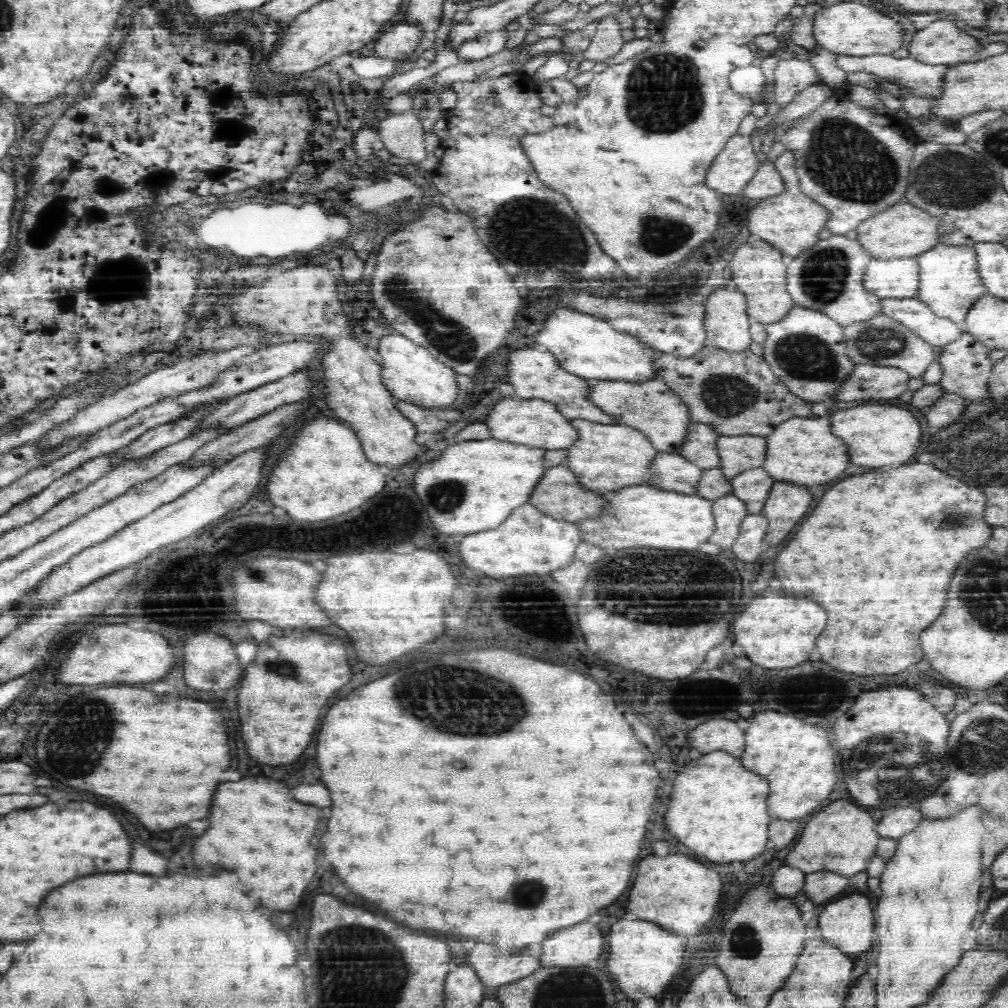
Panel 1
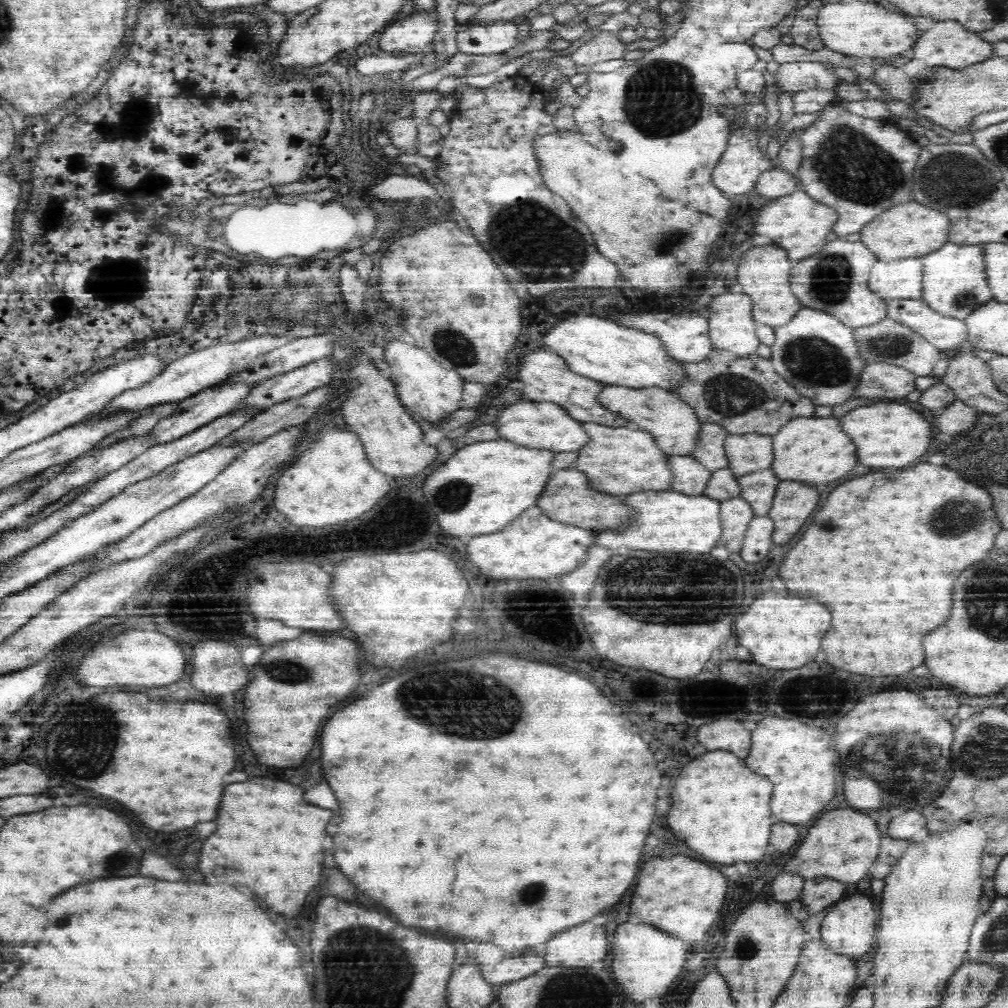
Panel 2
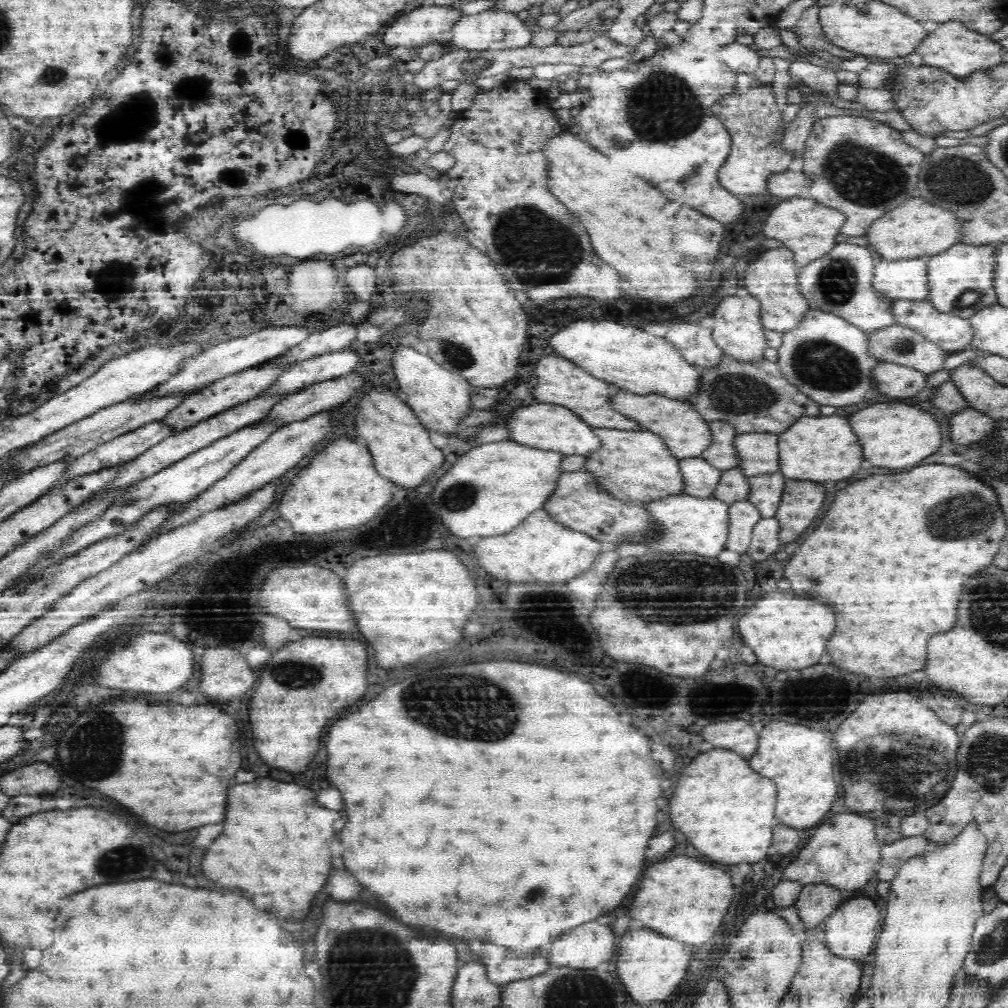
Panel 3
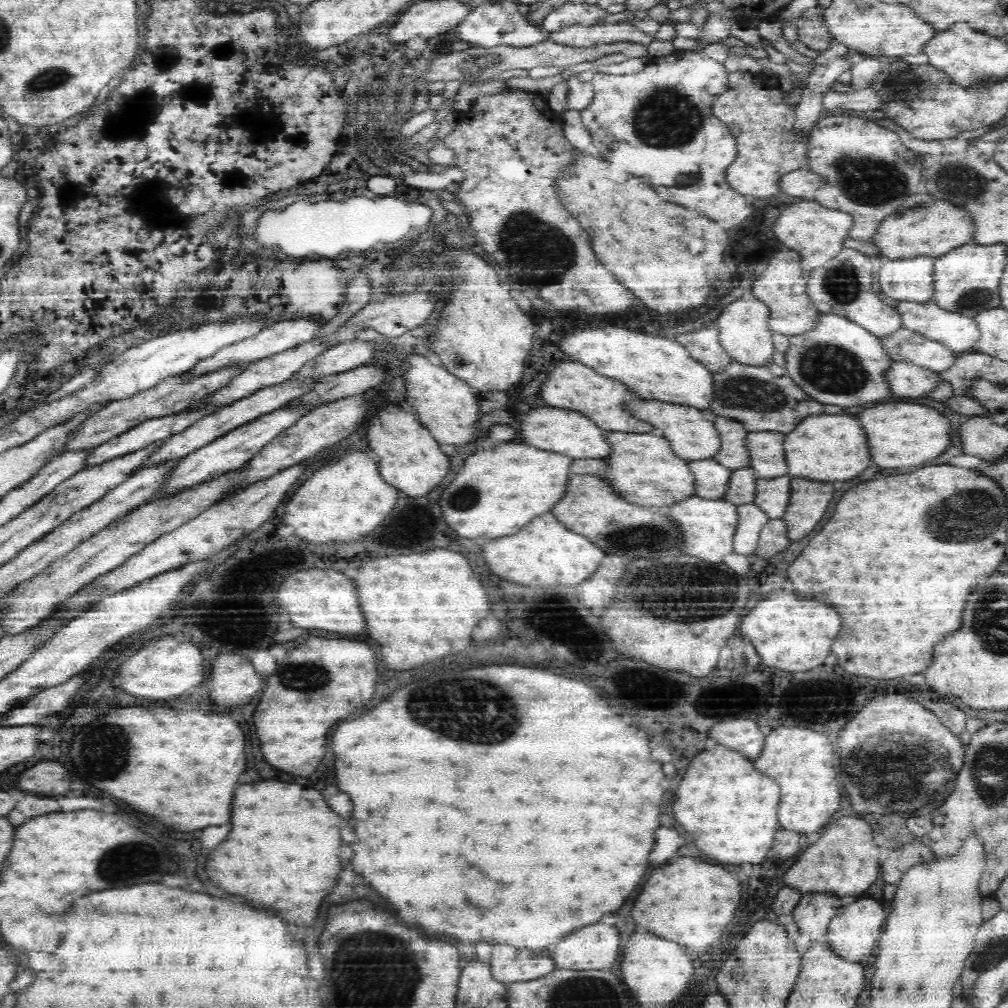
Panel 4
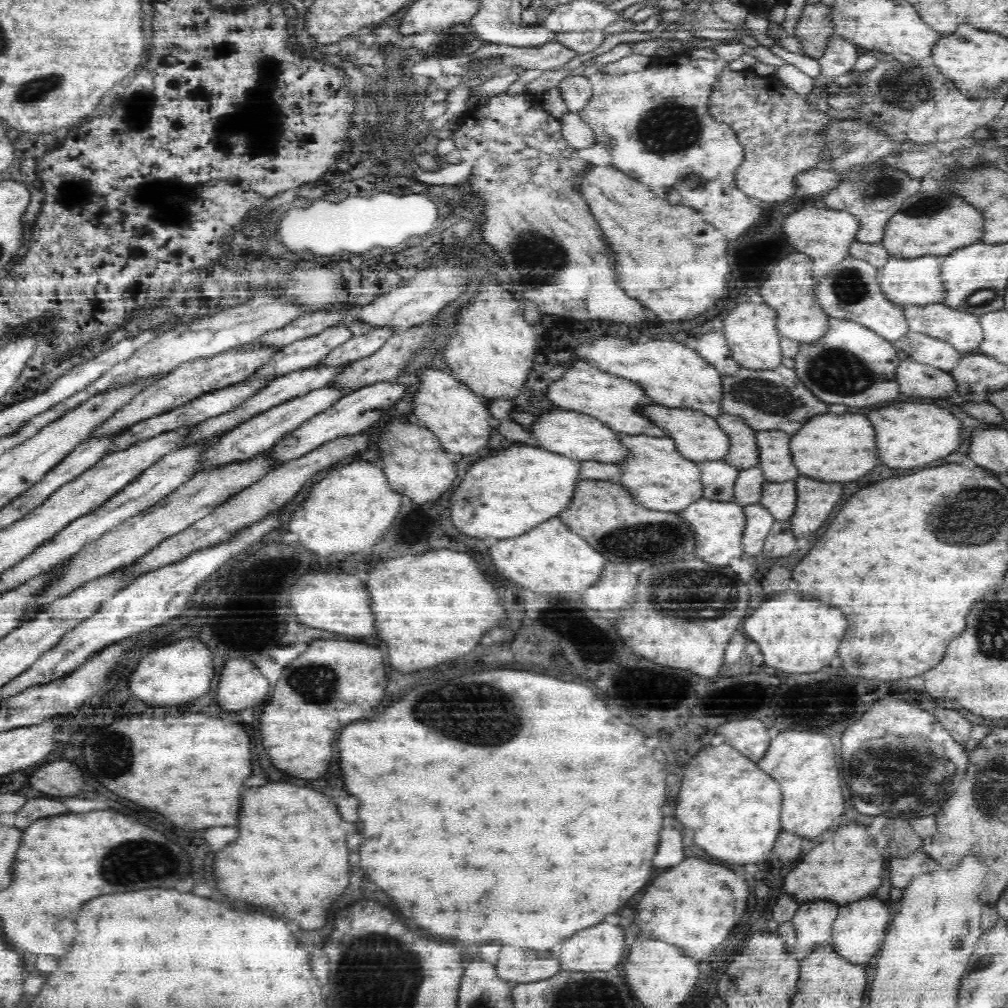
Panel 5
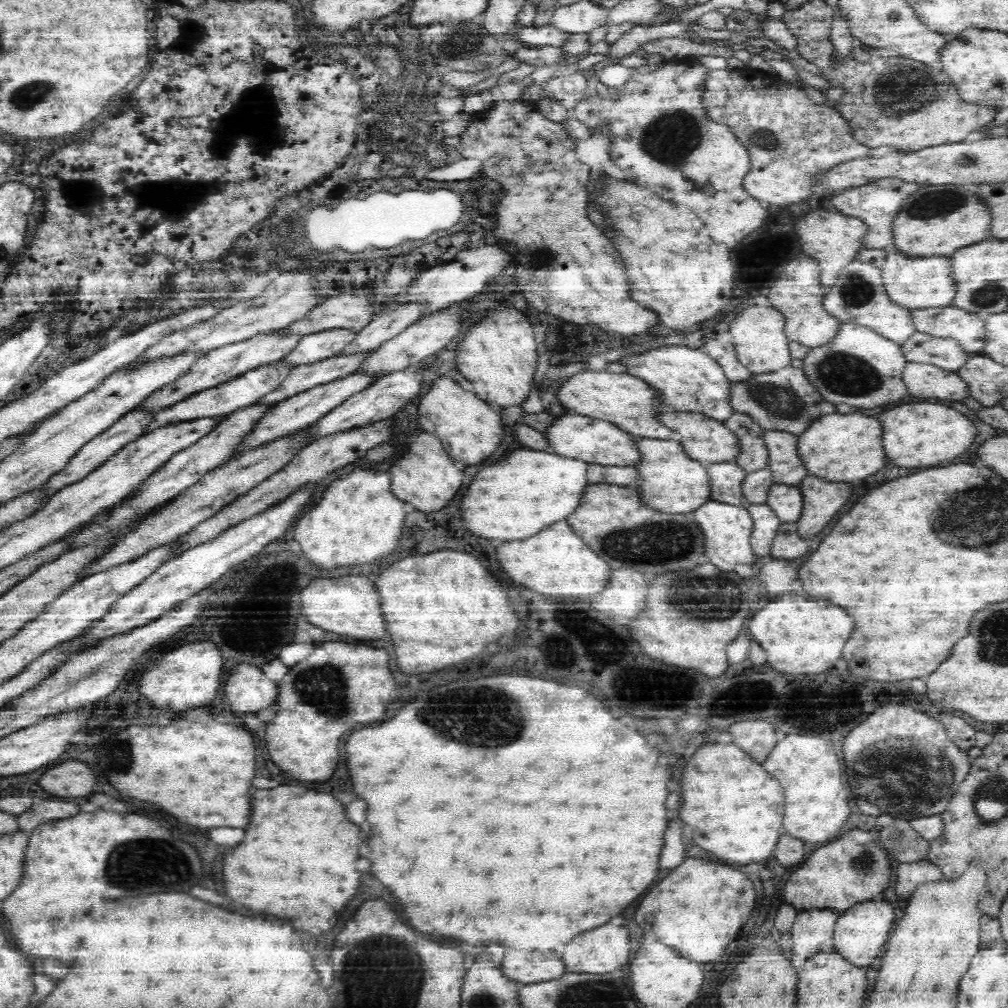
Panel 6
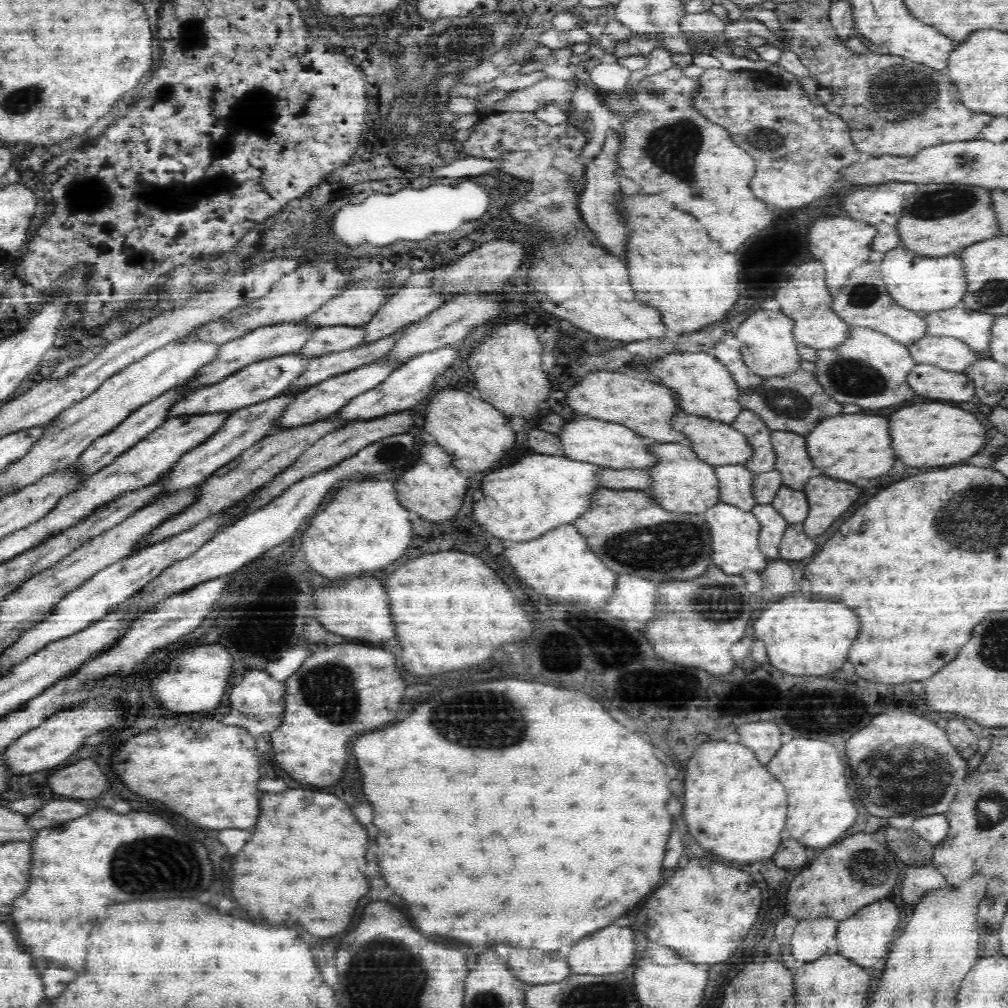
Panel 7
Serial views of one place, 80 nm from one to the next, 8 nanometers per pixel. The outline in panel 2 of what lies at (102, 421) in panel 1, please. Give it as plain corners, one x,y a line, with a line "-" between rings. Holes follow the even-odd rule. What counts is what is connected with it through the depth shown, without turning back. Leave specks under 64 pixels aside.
288,333
284,337
276,336
259,336
248,338
237,343
224,343
223,345
211,346
207,349
194,351
184,355
184,358
176,360
175,362
168,363
162,371
158,374
154,374
152,378
148,378
146,382
134,386
134,388
128,388
128,390
122,390
120,394
112,396
102,408
86,414
80,422
72,425
89,425
103,421
113,416
118,415
134,415
141,411
147,410
156,406
156,404
170,402
172,400
180,400
180,398
187,398
188,396
199,393
206,387
213,387
220,383
226,374
230,374
232,370
243,368
258,356
258,354
264,354
264,352
270,352
272,348
276,348
281,344
290,342
293,338
292,334

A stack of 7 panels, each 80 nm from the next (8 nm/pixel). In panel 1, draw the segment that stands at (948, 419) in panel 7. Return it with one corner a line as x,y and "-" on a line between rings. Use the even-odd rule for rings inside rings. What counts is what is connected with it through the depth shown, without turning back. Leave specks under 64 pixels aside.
862,404
848,410
838,410
830,414
828,420
832,434
846,444
848,458
852,464
860,464
860,466
904,464
918,448
920,426
912,413
903,408

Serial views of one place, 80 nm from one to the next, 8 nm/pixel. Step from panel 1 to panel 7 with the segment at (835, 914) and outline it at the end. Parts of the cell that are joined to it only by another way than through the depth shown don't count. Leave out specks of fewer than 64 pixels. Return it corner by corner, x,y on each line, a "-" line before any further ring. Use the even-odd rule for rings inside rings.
888,899
870,903
870,906
854,912
848,919
839,922
836,930
836,942
838,953
854,961
864,968
872,968
876,960
888,956
890,940
896,938
896,930
900,924
900,910
898,906

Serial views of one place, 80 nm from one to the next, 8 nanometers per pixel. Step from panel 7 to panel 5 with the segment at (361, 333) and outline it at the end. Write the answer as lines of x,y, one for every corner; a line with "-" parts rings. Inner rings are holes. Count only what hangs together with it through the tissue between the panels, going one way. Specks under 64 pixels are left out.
345,318
341,324
327,327
320,334
293,342
282,350
272,354
271,358
260,369
248,374
240,383
266,383
292,374
297,370
309,369
316,365
330,350
352,338
353,334
346,325

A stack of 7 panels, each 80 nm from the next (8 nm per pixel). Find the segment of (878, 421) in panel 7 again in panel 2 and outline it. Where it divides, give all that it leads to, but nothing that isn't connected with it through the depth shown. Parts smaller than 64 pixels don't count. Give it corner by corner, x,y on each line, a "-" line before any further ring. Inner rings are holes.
792,418
790,422
784,423
784,426
780,426
779,432
772,437
772,462
769,469
779,481
826,484
850,472
854,464
856,464
854,446
850,438
846,438
846,434
840,432
840,424
836,422
836,418

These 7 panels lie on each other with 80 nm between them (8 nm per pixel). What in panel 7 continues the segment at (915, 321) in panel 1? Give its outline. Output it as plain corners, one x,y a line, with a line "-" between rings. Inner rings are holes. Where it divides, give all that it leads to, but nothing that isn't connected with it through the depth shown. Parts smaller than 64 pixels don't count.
961,306
922,314
926,333
937,337
954,337
968,348
984,355
989,350
990,327
995,316
982,314

